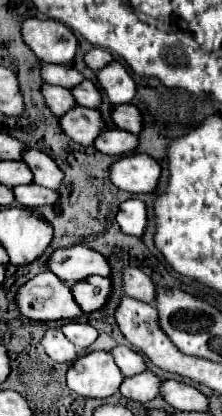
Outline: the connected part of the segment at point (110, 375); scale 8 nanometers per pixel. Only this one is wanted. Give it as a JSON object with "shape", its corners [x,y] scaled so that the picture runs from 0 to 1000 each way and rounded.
{"shape":[[[405,846],[315,875],[306,933],[387,957],[486,957],[532,942],[559,904],[541,899],[505,851]]]}

